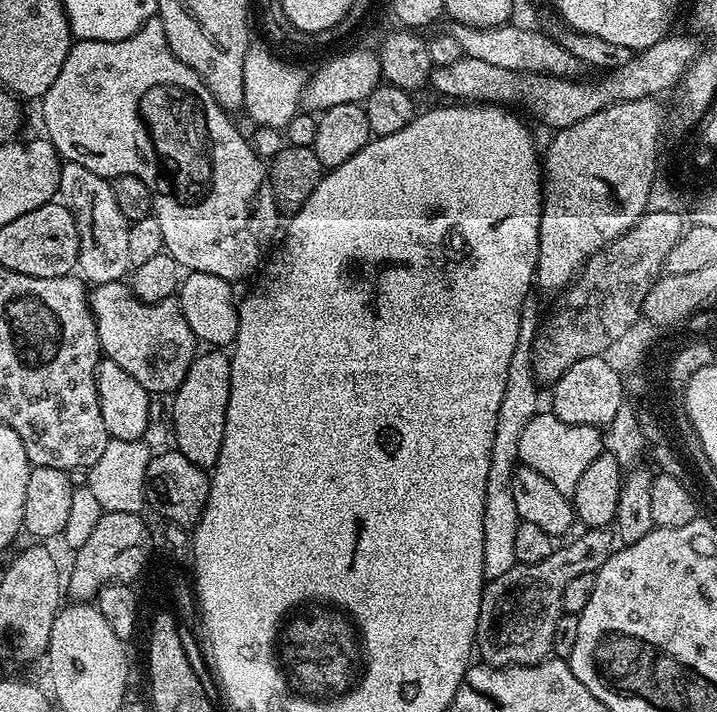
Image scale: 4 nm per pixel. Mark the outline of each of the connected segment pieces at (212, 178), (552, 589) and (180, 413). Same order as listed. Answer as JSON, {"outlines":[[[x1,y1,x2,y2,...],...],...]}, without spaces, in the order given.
{"outlines":[[[159,15,151,16,138,31,130,34,130,38,122,38,118,42,76,40,72,49,66,54,66,62,62,62,62,70,58,70,58,78,54,78,54,86,50,86,50,90,46,90,38,107,40,107,41,114,44,115,44,128,48,131,45,132,46,138,55,146,61,161,78,162,78,166,86,166,86,170,94,170,94,174,99,176,109,178,133,176,142,178,142,182,146,182,146,186,152,192,152,211,158,226,162,226,164,251,170,253,180,263,181,269,188,272,214,274,214,278,237,282,236,280,246,279,256,267,259,269,265,263,266,257,269,255,268,247,271,246,276,231,278,231,278,236,282,228,282,215,275,204,274,191,271,189,268,177,269,165,256,153,249,137,247,140,236,129,236,124,232,121,235,119,225,112,224,107,214,98,214,94,210,94,210,90,204,85,202,78,198,78,198,74,194,74,194,70,190,70,190,66,178,62,178,58,172,56,170,46,166,42,166,30,162,26]],[[608,528,581,531,576,544,553,550,550,558,533,564,515,564,506,574,491,577,485,583,482,606,478,614,475,647,478,656,493,668,517,668,549,659,554,626,565,613,562,594,578,574,594,574,614,551,614,536]],[[204,350,196,356,186,376,181,382,172,400,172,432,176,435,175,451,182,453,194,466,211,470,216,467,218,454,222,450,222,434,226,426,226,406,230,402,230,370,232,369,232,358,224,350]]]}

